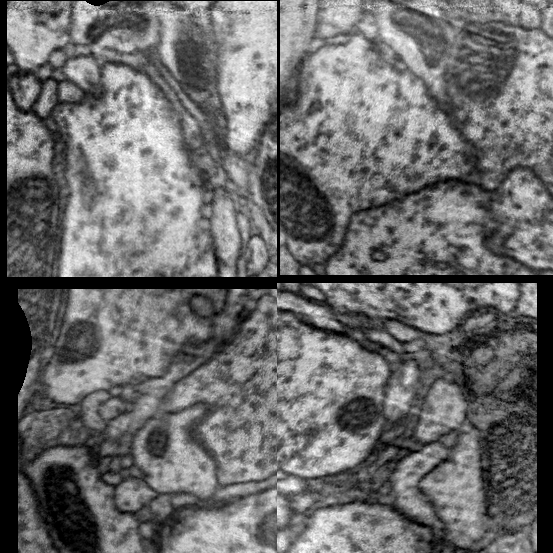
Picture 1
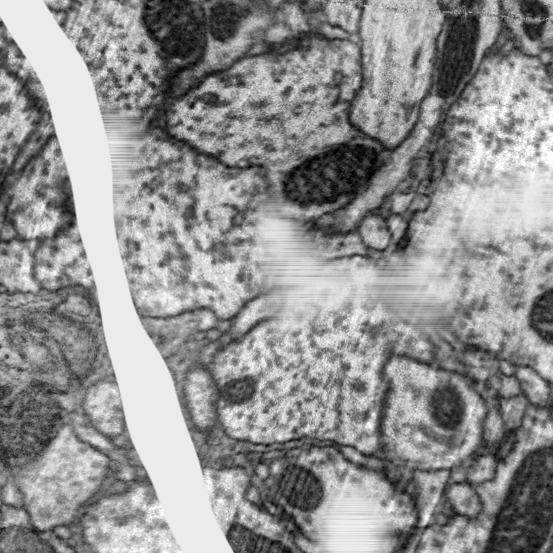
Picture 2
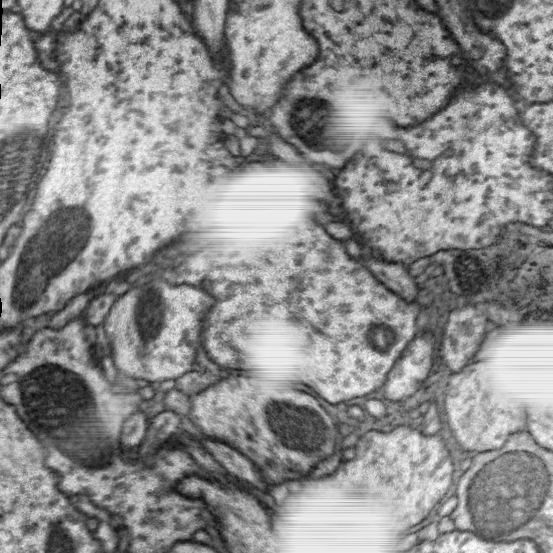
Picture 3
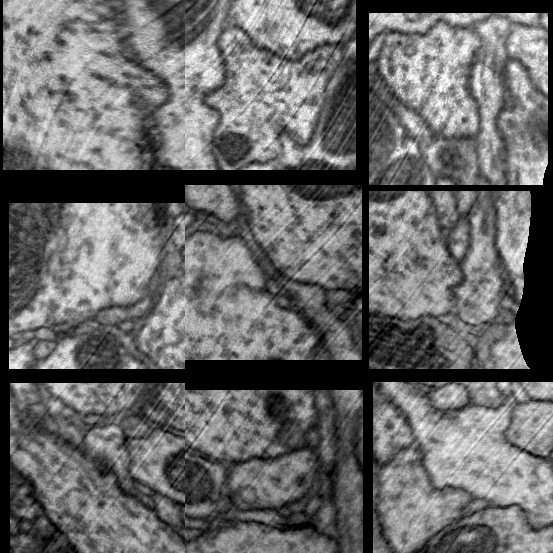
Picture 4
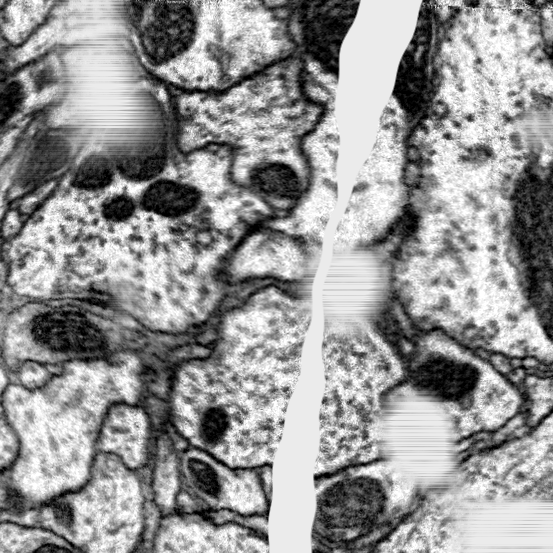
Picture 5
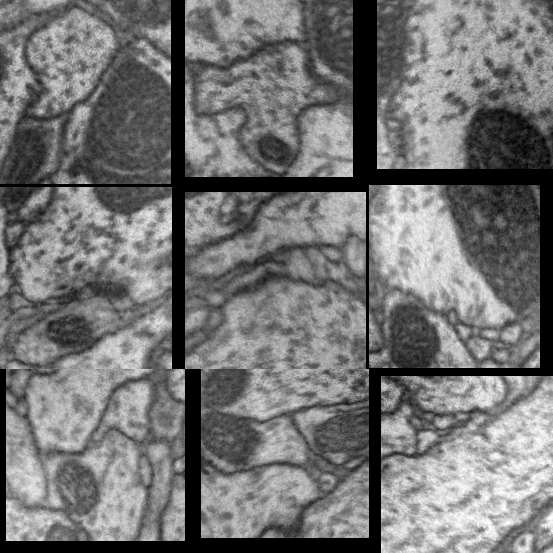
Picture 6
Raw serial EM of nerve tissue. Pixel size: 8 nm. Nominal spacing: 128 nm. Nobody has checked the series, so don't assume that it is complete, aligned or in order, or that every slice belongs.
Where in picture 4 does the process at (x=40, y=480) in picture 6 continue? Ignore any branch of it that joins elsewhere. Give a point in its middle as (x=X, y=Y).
(x=539, y=425)

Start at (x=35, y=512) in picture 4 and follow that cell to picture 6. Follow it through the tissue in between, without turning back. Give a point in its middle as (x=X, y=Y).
(x=523, y=544)

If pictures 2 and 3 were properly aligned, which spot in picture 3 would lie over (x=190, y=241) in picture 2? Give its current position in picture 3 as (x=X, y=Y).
(x=430, y=190)

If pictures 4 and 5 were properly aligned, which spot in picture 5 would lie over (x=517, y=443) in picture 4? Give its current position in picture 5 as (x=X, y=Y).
(x=3, y=445)

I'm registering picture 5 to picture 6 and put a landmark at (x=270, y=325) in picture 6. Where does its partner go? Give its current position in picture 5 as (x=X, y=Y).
(x=258, y=354)

